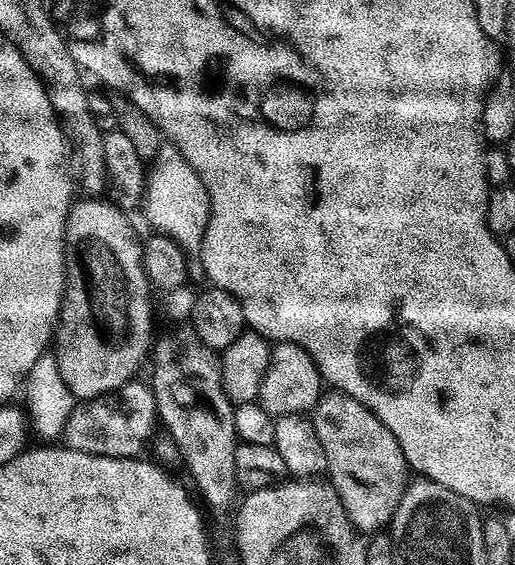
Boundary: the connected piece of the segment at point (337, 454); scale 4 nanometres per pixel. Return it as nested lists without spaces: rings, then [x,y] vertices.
[[[336,389],[326,390],[322,394],[321,400],[311,412],[311,418],[315,433],[319,437],[319,445],[323,445],[323,453],[327,457],[325,469],[328,482],[332,483],[339,493],[343,509],[353,526],[361,533],[377,533],[388,528],[411,479],[411,468],[403,457],[403,449],[399,449],[395,433],[391,433],[391,429],[387,429],[387,425],[383,425],[383,421],[379,421],[379,417],[375,417],[371,409],[355,401],[355,397]]]

